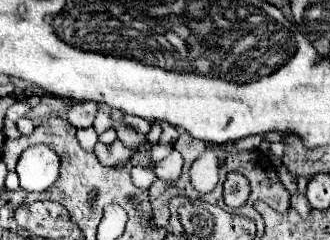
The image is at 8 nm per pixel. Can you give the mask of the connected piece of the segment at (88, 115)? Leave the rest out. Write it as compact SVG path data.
M76 103L76 105L72 105L68 109L66 117L74 127L82 127L84 129L84 127L92 127L96 111L98 111L96 103Z

